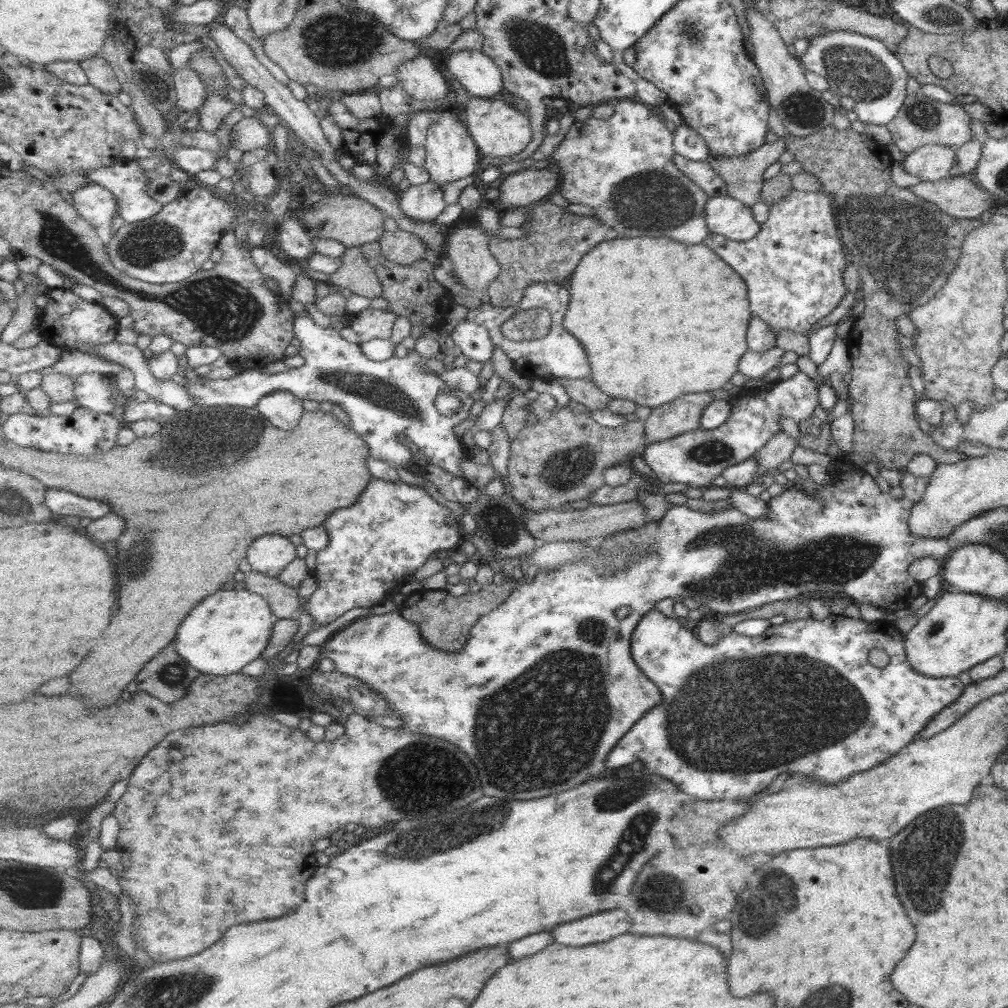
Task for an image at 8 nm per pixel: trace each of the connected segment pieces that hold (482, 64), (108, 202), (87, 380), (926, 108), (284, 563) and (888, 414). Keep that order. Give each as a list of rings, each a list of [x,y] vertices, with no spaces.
[[[483,50],[452,52],[447,67],[472,97],[501,97],[506,89],[500,65]]]
[[[90,183],[73,193],[73,203],[79,213],[102,233],[106,233],[118,214],[117,196],[100,183]]]
[[[100,372],[87,373],[78,378],[77,404],[96,412],[110,414],[118,407],[116,403],[117,383],[115,376]]]
[[[922,92],[909,93],[899,113],[887,124],[895,147],[903,153],[927,145],[942,145],[957,149],[972,139],[970,115],[963,105],[941,102],[932,99]]]
[[[268,534],[256,540],[248,554],[252,570],[279,577],[298,558],[298,548],[288,536]]]
[[[833,124],[828,125],[806,138],[788,140],[785,151],[794,154],[794,160],[800,161],[803,170],[808,174],[814,174],[820,181],[820,189],[833,198],[832,210],[841,243],[845,247],[848,262],[857,268],[862,280],[860,293],[863,296],[864,313],[863,316],[853,319],[852,333],[846,339],[852,360],[852,381],[847,386],[848,403],[855,429],[853,447],[845,456],[842,474],[863,474],[864,466],[868,462],[879,462],[884,468],[903,473],[906,465],[917,454],[928,454],[937,464],[956,464],[968,460],[970,456],[958,450],[941,449],[940,445],[918,426],[915,406],[919,395],[910,385],[910,363],[901,356],[903,348],[898,343],[900,332],[895,322],[901,314],[908,316],[912,309],[926,304],[935,292],[945,285],[951,272],[957,267],[963,238],[971,230],[983,225],[981,219],[954,218],[942,212],[935,204],[917,198],[909,188],[897,186],[890,177],[894,160],[890,158],[887,147],[869,135],[858,133],[851,128],[841,131]]]

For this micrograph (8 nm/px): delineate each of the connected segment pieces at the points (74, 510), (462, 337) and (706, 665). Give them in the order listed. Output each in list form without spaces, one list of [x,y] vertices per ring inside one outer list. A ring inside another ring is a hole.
[[[49,488],[47,503],[58,518],[79,516],[98,520],[113,512],[113,506],[109,502],[91,499],[59,488]]]
[[[464,319],[450,336],[468,360],[488,362],[494,356],[494,340],[486,326]]]
[[[653,609],[640,621],[639,628],[636,629],[633,637],[633,653],[636,662],[643,668],[643,671],[661,688],[664,700],[638,724],[635,724],[635,727],[616,745],[607,760],[608,768],[610,770],[622,768],[622,766],[634,764],[636,760],[641,760],[649,768],[647,772],[661,774],[664,778],[678,784],[684,792],[692,794],[692,798],[700,798],[700,800],[705,801],[752,800],[752,796],[758,792],[763,792],[772,780],[784,772],[793,772],[793,776],[813,778],[824,784],[836,784],[850,778],[857,772],[875,768],[914,741],[920,732],[923,732],[928,722],[941,710],[955,702],[965,688],[965,684],[956,676],[932,678],[916,672],[908,664],[904,639],[905,636],[890,621],[870,622],[864,619],[854,619],[854,616],[846,614],[831,614],[824,619],[785,620],[782,624],[770,625],[768,630],[765,630],[760,636],[744,636],[732,632],[732,630],[723,630],[717,642],[707,644],[698,636],[697,630],[685,628],[677,619],[665,616],[657,609]],[[872,648],[882,648],[886,651],[890,657],[890,662],[886,667],[879,668],[868,661],[868,652]]]

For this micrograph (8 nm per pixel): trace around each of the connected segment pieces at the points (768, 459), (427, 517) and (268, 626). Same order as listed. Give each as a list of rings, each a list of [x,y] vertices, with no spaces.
[[[784,431],[772,435],[767,444],[755,454],[756,468],[765,473],[769,470],[774,471],[784,462],[790,461],[795,447],[794,439]]]
[[[374,477],[355,505],[336,510],[324,524],[330,533],[331,543],[328,548],[318,552],[315,568],[318,588],[305,610],[314,617],[314,622],[325,626],[336,622],[340,616],[354,608],[372,609],[376,604],[391,598],[394,592],[400,591],[408,575],[418,572],[432,558],[434,552],[459,548],[466,535],[458,526],[448,524],[450,516],[454,516],[452,510],[434,500],[423,486]]]
[[[250,589],[221,590],[205,598],[184,621],[176,638],[178,652],[202,673],[230,676],[262,657],[269,645],[277,616],[264,595]]]

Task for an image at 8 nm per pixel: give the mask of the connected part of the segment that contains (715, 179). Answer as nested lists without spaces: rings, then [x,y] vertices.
[[[677,154],[675,161],[694,183],[699,184],[703,191],[707,191],[711,198],[728,195],[727,184],[707,161],[690,160],[682,154]]]

